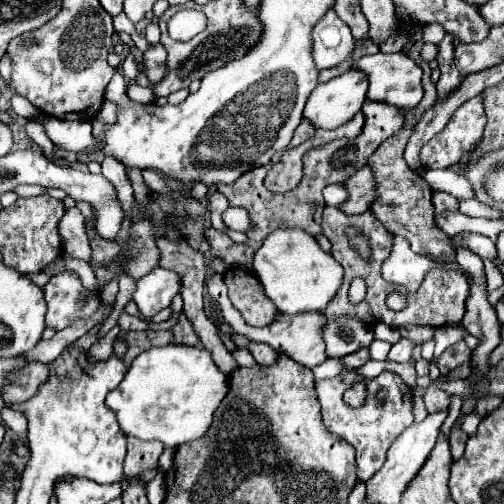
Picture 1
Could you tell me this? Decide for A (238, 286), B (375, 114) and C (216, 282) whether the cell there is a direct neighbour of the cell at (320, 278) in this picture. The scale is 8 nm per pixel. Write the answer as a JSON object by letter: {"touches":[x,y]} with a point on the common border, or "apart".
{"A":{"touches":[265,294]},"B":{"touches":[272,232]},"C":{"touches":[301,312]}}

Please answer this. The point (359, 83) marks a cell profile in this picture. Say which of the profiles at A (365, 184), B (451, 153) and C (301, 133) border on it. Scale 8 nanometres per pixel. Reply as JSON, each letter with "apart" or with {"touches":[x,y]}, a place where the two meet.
{"A":"apart","B":"apart","C":{"touches":[310,123]}}

